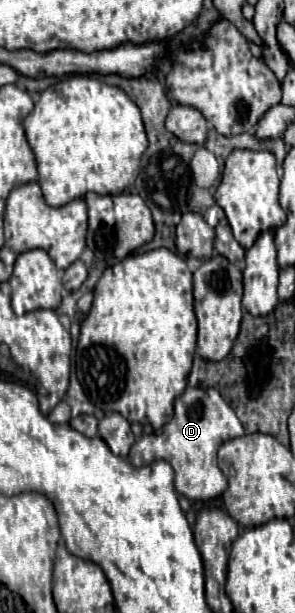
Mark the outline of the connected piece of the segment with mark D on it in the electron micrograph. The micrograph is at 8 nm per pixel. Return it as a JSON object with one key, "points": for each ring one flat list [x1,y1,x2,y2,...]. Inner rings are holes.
{"points":[[187,388,175,400,175,416,159,432,143,436,129,450,127,460,133,466,151,464,151,460,167,460,175,470,175,490,191,500,211,500,223,494,227,478,217,464,219,446,235,436,243,436,245,430,235,416,233,408,221,398,215,388]]}

